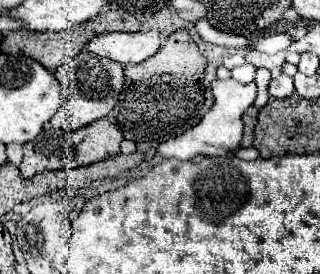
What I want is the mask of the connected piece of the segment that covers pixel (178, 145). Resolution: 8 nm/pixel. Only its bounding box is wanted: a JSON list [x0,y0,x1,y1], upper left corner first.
[158,78,258,160]

